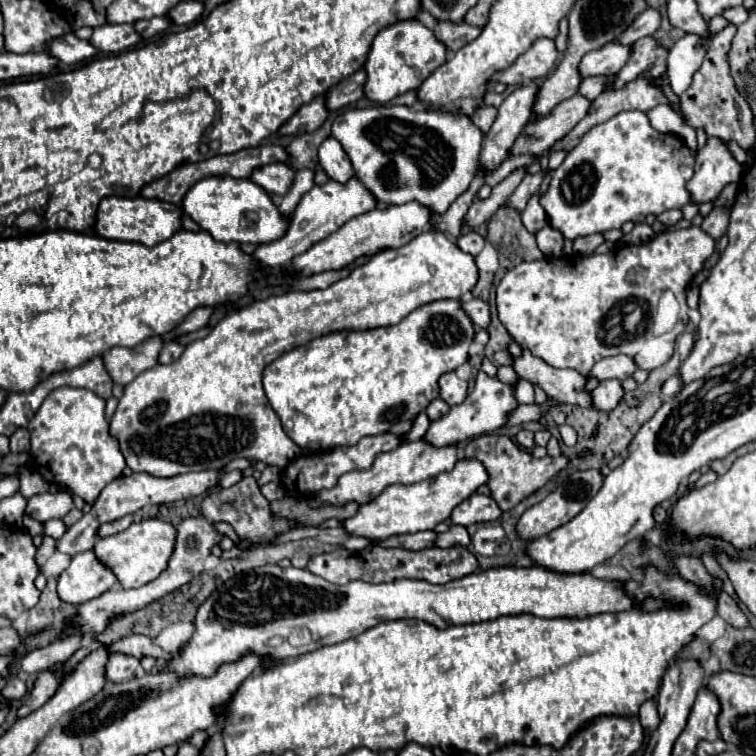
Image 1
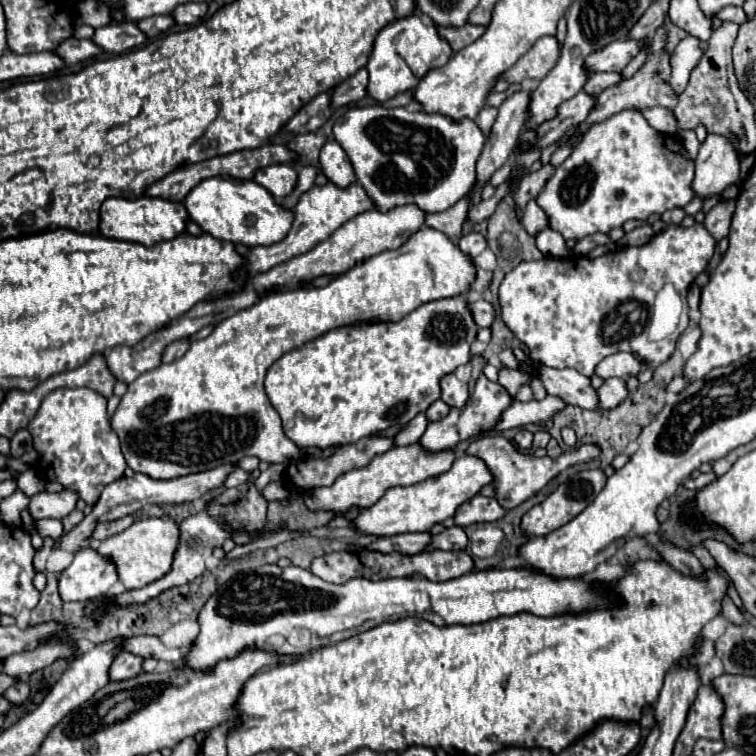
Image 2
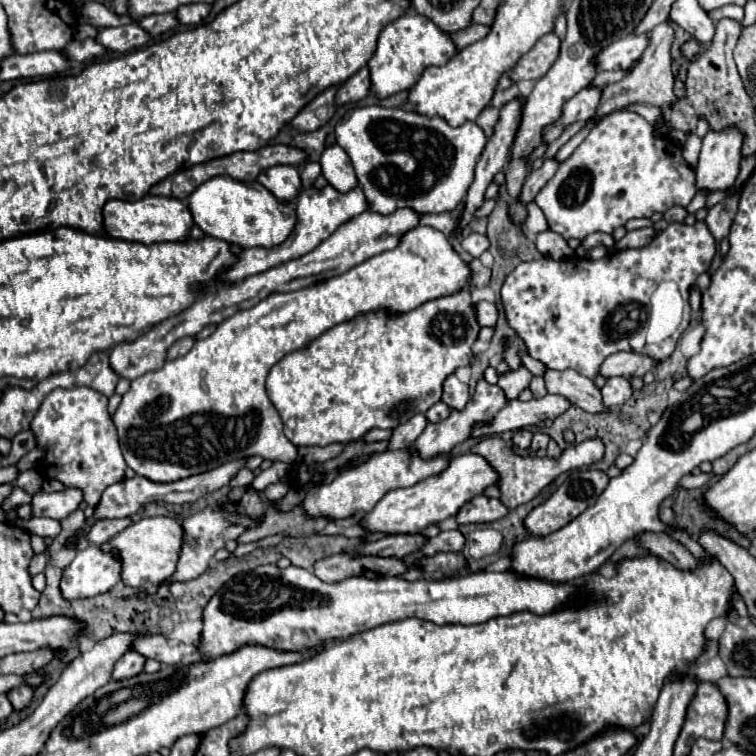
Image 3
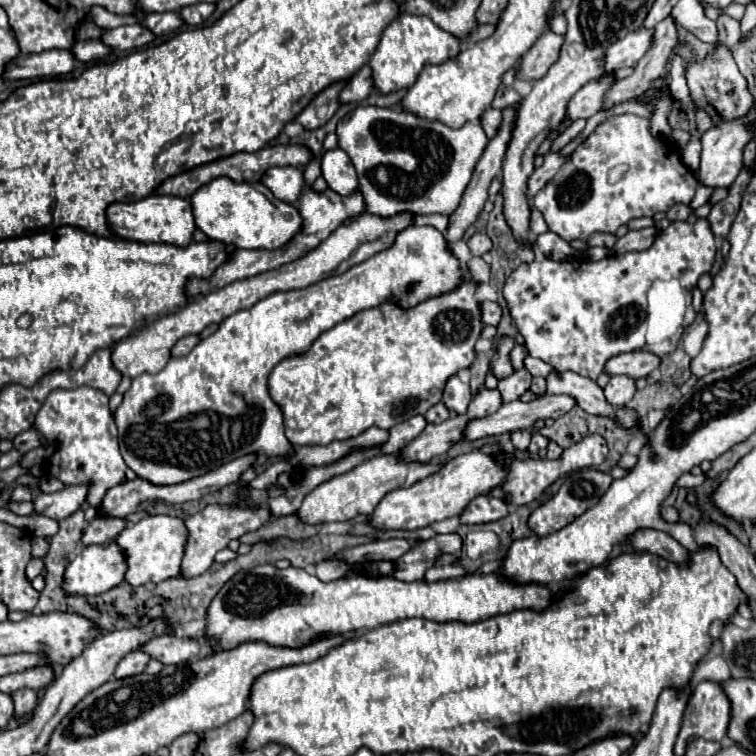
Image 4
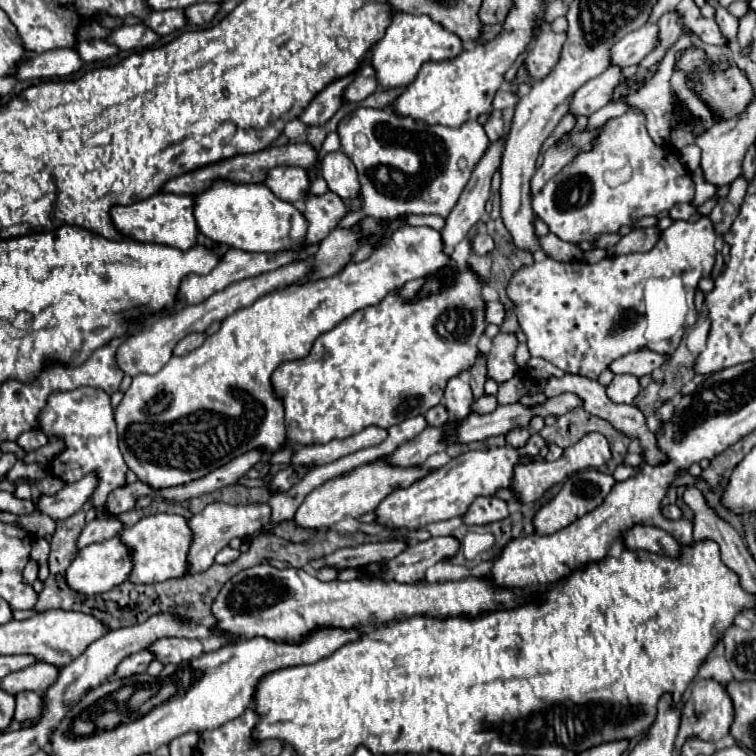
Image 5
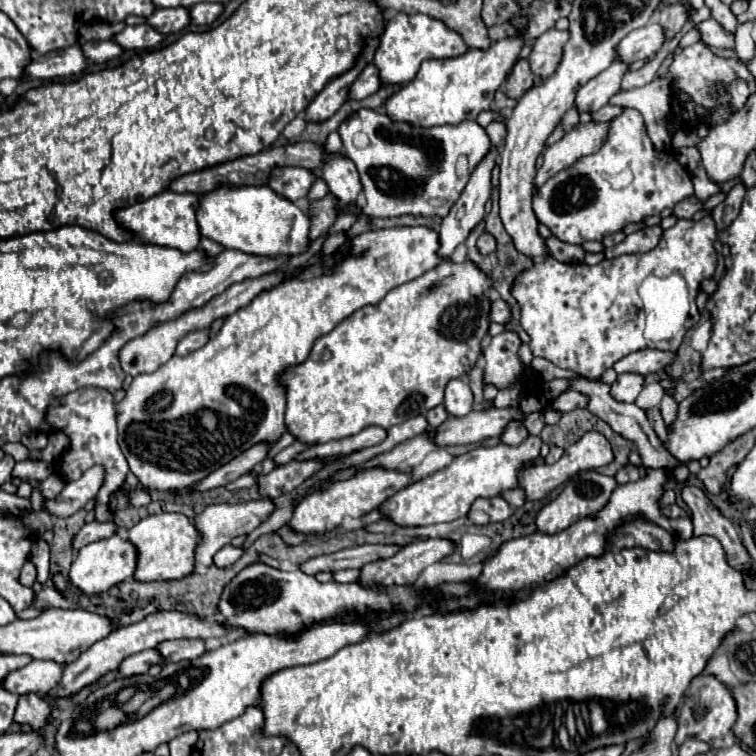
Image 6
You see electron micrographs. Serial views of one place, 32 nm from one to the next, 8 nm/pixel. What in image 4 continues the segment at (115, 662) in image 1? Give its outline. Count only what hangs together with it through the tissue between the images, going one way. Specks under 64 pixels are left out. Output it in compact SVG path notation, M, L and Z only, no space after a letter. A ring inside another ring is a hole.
M132 652L132 654L126 654L120 664L116 666L116 672L114 676L116 678L128 678L128 676L136 676L136 674L142 674L146 670L146 664L150 662L150 656L146 652Z

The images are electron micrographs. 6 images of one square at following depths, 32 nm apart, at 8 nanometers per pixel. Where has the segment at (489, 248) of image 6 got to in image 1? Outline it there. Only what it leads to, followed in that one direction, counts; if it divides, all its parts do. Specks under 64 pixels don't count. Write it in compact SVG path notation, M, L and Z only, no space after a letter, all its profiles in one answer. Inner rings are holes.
M472 230L472 232L468 232L468 234L464 234L464 236L458 238L458 248L462 252L468 252L472 256L478 256L482 252L482 248L484 248L484 238L478 232Z

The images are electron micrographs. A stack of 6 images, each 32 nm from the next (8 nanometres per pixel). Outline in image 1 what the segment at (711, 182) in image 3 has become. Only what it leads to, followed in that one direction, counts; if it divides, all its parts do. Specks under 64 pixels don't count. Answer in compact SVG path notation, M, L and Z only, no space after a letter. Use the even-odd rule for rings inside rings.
M710 136L696 154L696 172L688 182L688 190L692 200L702 204L718 198L726 184L740 182L740 176L742 166L736 162L728 144L722 138Z

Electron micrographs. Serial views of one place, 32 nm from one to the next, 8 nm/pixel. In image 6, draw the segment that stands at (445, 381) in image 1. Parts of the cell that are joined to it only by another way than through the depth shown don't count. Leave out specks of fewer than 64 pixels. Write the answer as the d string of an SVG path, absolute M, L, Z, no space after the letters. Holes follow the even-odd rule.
M452 380L446 386L446 396L444 396L444 408L450 416L464 418L466 414L472 412L474 402L472 402L472 392L466 382L462 380Z

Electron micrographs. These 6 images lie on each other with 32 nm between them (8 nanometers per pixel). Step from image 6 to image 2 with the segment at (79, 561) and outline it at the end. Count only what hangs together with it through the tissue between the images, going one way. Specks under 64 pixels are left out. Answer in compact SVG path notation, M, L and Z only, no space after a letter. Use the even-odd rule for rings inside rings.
M84 548L76 552L72 564L62 572L58 590L62 600L80 602L108 594L116 582L116 564L96 548Z

